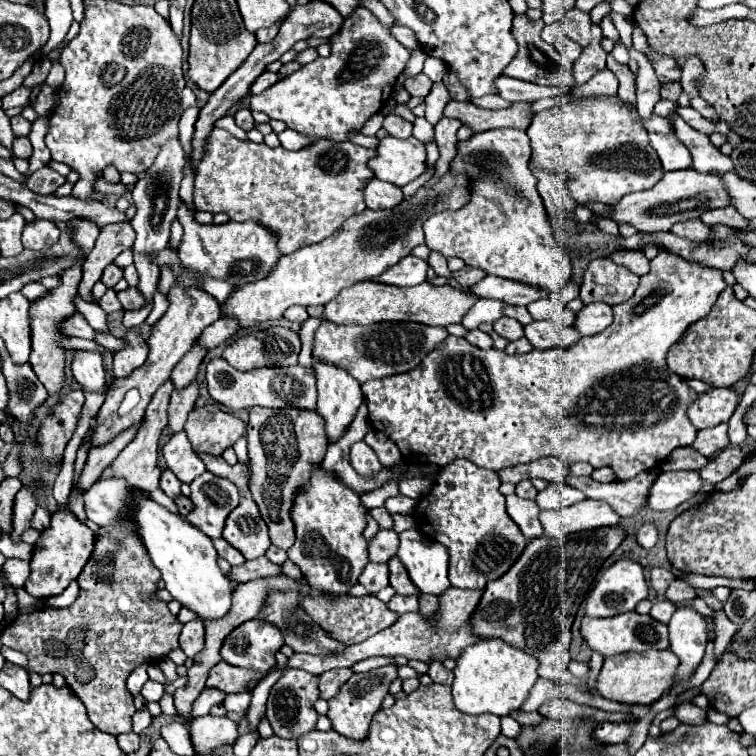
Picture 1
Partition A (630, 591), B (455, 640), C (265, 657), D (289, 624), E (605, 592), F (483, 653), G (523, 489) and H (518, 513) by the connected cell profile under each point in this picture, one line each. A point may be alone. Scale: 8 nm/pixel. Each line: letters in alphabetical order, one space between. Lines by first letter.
A E
B
C
D
F
G
H

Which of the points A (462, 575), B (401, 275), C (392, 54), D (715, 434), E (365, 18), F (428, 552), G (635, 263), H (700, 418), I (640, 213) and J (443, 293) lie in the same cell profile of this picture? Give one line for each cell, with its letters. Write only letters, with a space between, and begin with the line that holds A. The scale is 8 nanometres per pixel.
A
B
C E
D
F
G
H
I
J

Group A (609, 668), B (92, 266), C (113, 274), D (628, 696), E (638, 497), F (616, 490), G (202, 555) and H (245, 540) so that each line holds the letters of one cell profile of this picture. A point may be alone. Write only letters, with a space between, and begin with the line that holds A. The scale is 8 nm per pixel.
A D
B
C
E F
G
H

